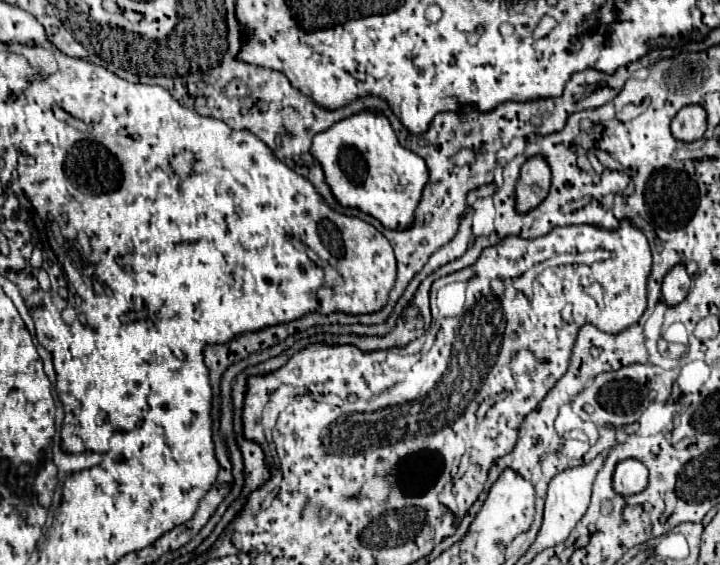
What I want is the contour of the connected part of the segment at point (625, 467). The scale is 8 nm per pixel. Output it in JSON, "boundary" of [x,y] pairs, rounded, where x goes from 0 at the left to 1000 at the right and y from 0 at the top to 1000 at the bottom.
{"boundary":[[[868,812],[854,827],[851,865],[860,876],[882,876],[899,858],[899,827],[885,812]]]}

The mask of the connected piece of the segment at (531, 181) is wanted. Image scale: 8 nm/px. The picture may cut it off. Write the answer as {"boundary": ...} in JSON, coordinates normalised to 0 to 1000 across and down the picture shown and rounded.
{"boundary":[[[735,278],[724,296],[724,313],[718,320],[718,373],[729,377],[746,366],[763,342],[765,331],[765,296],[751,278]]]}

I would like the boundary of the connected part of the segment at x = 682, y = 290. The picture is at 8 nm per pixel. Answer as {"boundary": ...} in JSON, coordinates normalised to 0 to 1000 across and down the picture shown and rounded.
{"boundary":[[[938,469],[921,494],[921,508],[918,508],[918,529],[926,540],[940,540],[946,536],[960,508],[960,490],[951,480],[951,469]]]}

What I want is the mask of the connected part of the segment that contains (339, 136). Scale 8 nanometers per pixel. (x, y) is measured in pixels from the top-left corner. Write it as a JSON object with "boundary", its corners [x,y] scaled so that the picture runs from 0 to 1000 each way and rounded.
{"boundary":[[[501,196],[479,207],[435,242],[432,274],[446,288],[468,356],[518,381],[538,405],[565,405],[596,317],[585,278],[554,257],[540,211],[526,196]]]}

